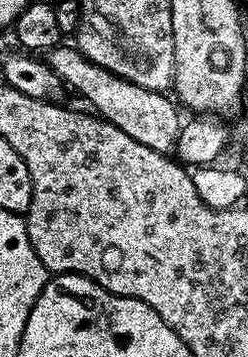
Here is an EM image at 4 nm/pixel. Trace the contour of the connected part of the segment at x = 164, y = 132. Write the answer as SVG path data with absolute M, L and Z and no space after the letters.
M57 45L47 52L47 65L50 69L54 69L54 73L58 73L60 80L67 86L69 83L89 103L87 106L94 109L95 114L118 125L122 133L134 137L134 141L146 145L146 149L168 153L175 148L182 118L180 119L179 113L176 112L177 104L171 98L168 100L169 96L165 92L142 89L142 85L134 85L110 73L108 69L102 69L102 65L94 65L94 61L90 61L76 50L75 46L64 46Z

